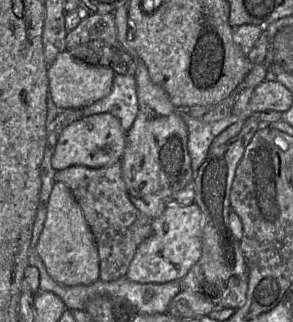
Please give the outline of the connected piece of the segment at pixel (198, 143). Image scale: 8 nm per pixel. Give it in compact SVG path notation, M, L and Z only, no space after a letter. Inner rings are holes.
M181 111L181 116L187 126L188 152L195 175L207 158L208 150L214 139L230 125L236 123L237 118L230 115L222 120L207 123L192 117L187 111Z

